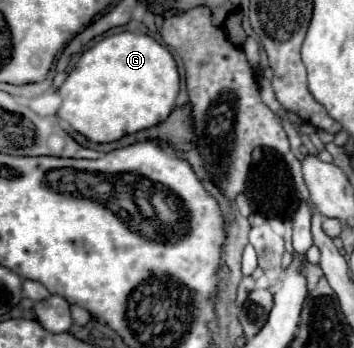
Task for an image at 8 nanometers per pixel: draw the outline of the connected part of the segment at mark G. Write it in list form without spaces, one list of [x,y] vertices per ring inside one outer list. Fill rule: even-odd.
[[[123,31],[101,39],[79,57],[75,69],[67,75],[65,83],[59,89],[63,103],[57,111],[57,117],[93,143],[111,143],[125,135],[155,127],[165,121],[175,107],[177,93],[179,73],[173,55],[149,35]]]

